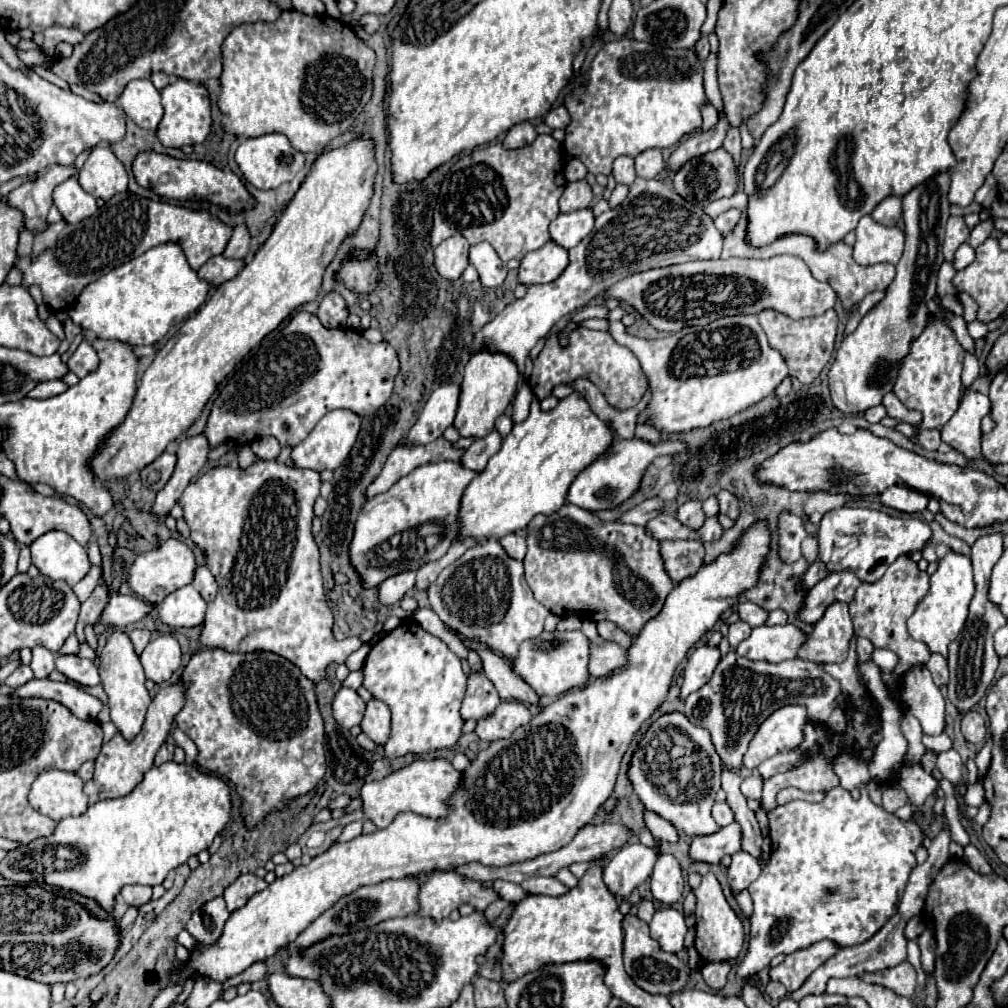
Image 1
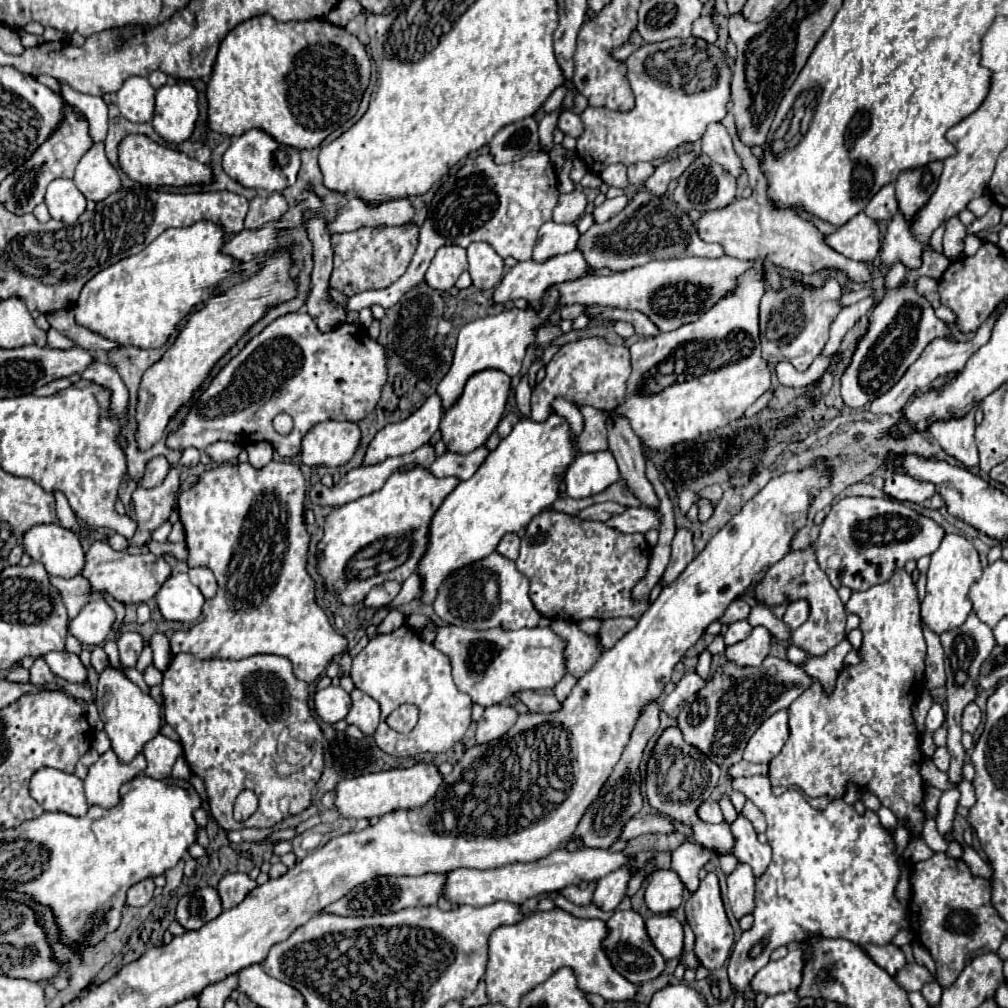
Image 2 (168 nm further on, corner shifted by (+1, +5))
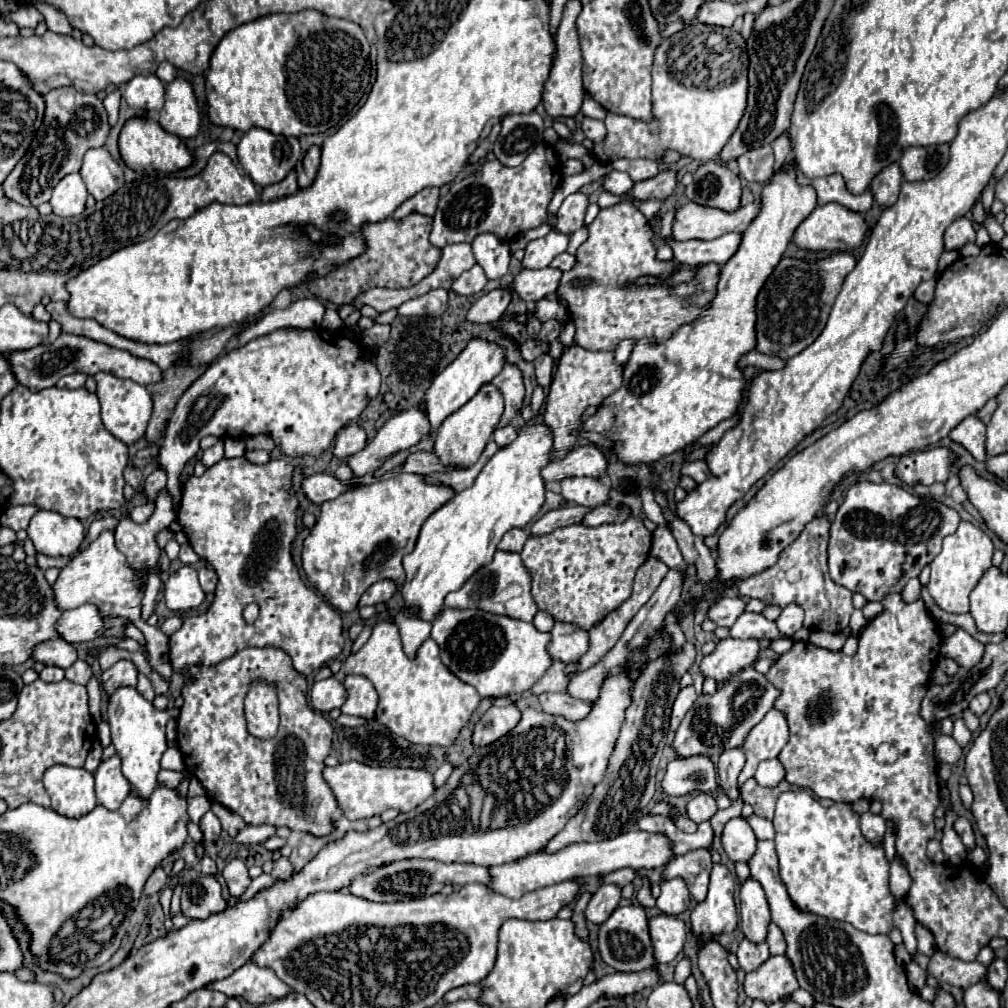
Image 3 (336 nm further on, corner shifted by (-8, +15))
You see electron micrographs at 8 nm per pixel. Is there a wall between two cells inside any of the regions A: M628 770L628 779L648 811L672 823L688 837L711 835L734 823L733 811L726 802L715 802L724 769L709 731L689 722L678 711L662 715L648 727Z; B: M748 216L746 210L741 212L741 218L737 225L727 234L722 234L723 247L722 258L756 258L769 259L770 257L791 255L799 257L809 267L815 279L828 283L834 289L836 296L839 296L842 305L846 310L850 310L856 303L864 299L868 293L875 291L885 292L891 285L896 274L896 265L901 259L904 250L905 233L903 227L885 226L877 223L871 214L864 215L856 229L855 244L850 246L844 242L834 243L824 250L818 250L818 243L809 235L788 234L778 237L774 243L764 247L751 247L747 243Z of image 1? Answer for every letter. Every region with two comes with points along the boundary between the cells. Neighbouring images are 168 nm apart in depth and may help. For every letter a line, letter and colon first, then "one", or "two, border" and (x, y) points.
A: two, border (716, 802), (710, 808), (710, 815), (720, 827)
B: two, border (852, 246), (852, 258), (859, 264), (868, 265), (876, 262), (890, 262), (895, 266)

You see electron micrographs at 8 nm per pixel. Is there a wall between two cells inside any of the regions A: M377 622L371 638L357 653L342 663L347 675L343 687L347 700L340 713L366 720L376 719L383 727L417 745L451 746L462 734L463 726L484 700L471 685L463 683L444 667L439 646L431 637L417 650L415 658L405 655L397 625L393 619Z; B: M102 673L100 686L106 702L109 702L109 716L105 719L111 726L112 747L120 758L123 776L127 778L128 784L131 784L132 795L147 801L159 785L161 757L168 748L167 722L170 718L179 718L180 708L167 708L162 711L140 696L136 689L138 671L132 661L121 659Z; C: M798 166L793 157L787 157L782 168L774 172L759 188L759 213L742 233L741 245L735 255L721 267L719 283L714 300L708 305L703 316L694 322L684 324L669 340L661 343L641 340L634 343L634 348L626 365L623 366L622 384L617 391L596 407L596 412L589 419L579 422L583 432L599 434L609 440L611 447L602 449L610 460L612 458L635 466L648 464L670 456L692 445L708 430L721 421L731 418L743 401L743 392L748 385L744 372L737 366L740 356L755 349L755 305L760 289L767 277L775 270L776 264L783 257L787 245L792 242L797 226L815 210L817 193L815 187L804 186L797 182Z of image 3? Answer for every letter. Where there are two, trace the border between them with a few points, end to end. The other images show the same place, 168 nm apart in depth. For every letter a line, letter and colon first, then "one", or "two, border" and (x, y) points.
A: two, border (347, 675), (364, 675), (372, 683), (377, 697), (374, 718)
B: two, border (135, 687), (119, 687), (106, 698)
C: one

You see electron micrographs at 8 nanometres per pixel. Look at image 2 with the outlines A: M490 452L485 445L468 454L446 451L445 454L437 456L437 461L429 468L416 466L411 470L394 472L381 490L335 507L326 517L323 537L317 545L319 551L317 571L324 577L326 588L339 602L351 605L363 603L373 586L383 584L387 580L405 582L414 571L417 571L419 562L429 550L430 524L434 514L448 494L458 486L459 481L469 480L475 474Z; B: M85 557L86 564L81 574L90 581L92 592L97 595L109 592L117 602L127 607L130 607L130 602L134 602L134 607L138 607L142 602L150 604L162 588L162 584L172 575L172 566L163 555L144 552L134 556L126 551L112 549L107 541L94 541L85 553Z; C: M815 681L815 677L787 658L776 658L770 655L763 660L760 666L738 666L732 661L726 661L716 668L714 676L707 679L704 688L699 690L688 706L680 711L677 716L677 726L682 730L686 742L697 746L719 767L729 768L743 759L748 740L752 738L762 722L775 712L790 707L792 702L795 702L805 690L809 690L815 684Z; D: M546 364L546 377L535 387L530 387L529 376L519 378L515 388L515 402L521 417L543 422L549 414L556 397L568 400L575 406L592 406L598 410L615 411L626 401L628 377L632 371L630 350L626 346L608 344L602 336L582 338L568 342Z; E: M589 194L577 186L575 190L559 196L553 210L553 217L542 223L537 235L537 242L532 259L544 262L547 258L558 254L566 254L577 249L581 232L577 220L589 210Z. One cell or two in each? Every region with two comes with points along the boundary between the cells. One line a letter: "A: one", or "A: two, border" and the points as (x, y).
A: two, border (428, 469), (436, 476), (453, 475), (459, 480)
B: one
C: one
D: two, border (532, 388), (530, 392), (529, 416)
E: two, border (550, 219), (559, 222), (576, 223)

